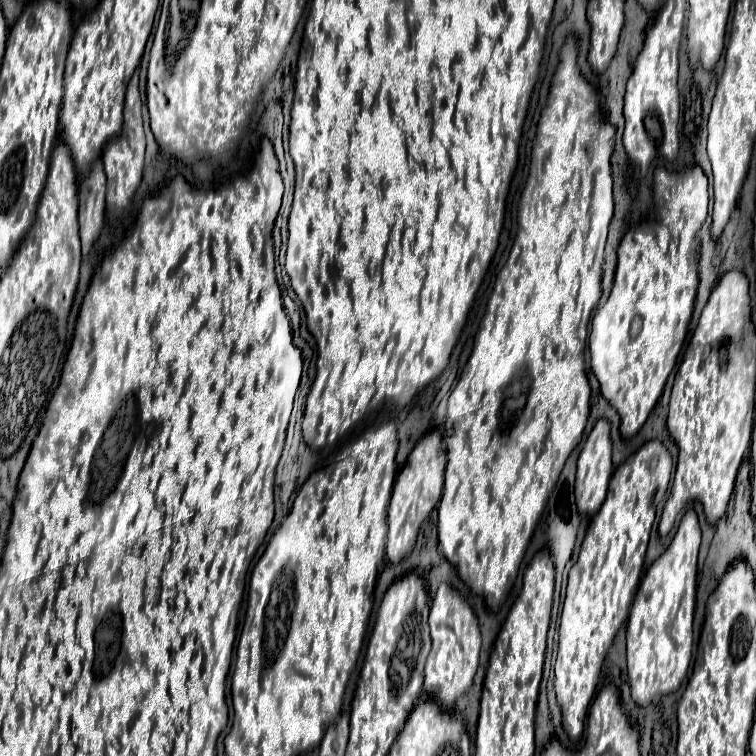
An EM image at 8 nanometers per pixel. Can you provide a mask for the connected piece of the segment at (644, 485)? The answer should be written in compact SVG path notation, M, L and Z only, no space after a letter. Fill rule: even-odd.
M651 440L647 442L639 452L629 456L613 474L607 498L599 512L593 516L579 558L569 570L569 584L567 584L567 596L561 612L561 626L559 626L558 652L555 660L555 694L557 694L557 704L561 706L563 714L563 728L569 734L571 740L579 740L585 730L585 720L589 712L589 704L595 696L599 676L601 676L601 666L607 656L609 646L613 644L613 638L621 624L629 616L629 608L633 604L641 572L643 572L643 558L649 542L649 532L655 520L655 510L657 504L663 500L669 480L671 480L671 470L673 470L673 460L669 450L659 442Z

